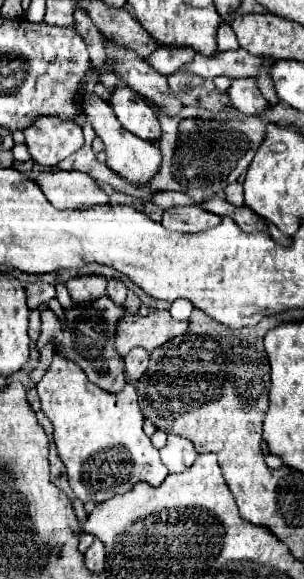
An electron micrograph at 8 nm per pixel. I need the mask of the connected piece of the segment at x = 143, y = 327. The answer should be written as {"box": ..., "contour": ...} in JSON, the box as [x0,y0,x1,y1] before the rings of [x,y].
{"box":[116,309,188,357],"contour":[[[154,309],[150,315],[124,315],[118,327],[116,337],[116,351],[122,357],[132,347],[144,347],[146,351],[154,351],[156,347],[164,345],[166,341],[184,335],[188,331],[188,321],[172,319],[168,309]]]}

